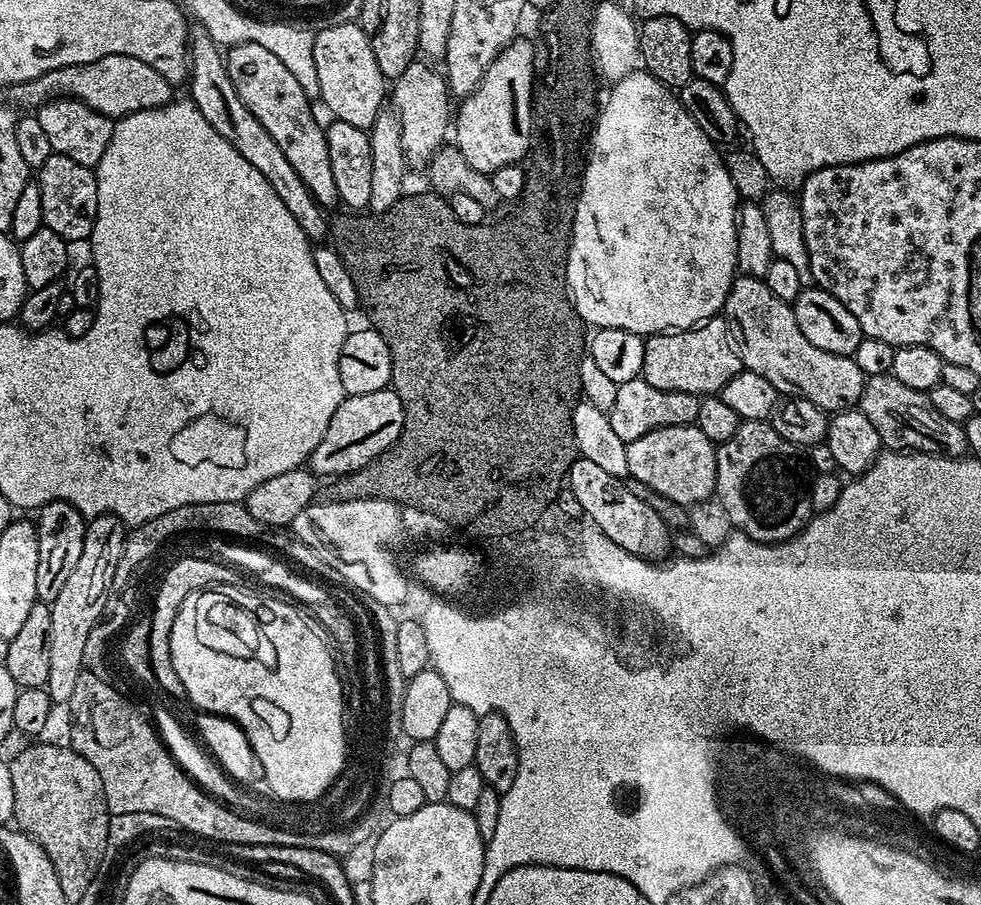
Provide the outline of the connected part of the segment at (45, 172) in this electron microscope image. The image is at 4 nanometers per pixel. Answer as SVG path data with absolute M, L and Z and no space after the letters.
M53 152L38 170L38 183L42 194L42 218L44 227L54 230L66 241L87 241L94 230L94 222L98 214L98 182L95 171L78 162L74 158L66 158Z

